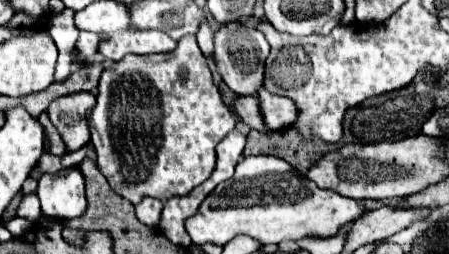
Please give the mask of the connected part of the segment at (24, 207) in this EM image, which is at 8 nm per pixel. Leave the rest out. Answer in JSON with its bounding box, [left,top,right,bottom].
[18,195,40,221]

